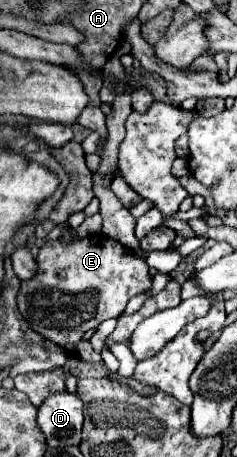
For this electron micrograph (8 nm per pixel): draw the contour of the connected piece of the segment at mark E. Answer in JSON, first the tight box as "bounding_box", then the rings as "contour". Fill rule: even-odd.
{"bounding_box":[16,234,152,348],"contour":[[[92,234],[92,236],[80,238],[80,240],[72,240],[72,242],[48,240],[40,248],[36,262],[38,262],[38,270],[36,270],[34,280],[20,282],[20,292],[16,298],[18,310],[34,332],[42,334],[46,340],[50,340],[62,348],[74,348],[82,340],[86,330],[98,328],[98,324],[108,318],[120,316],[120,312],[124,312],[124,308],[132,296],[144,294],[152,288],[148,264],[142,258],[136,258],[120,242],[106,238],[104,234]]]}

